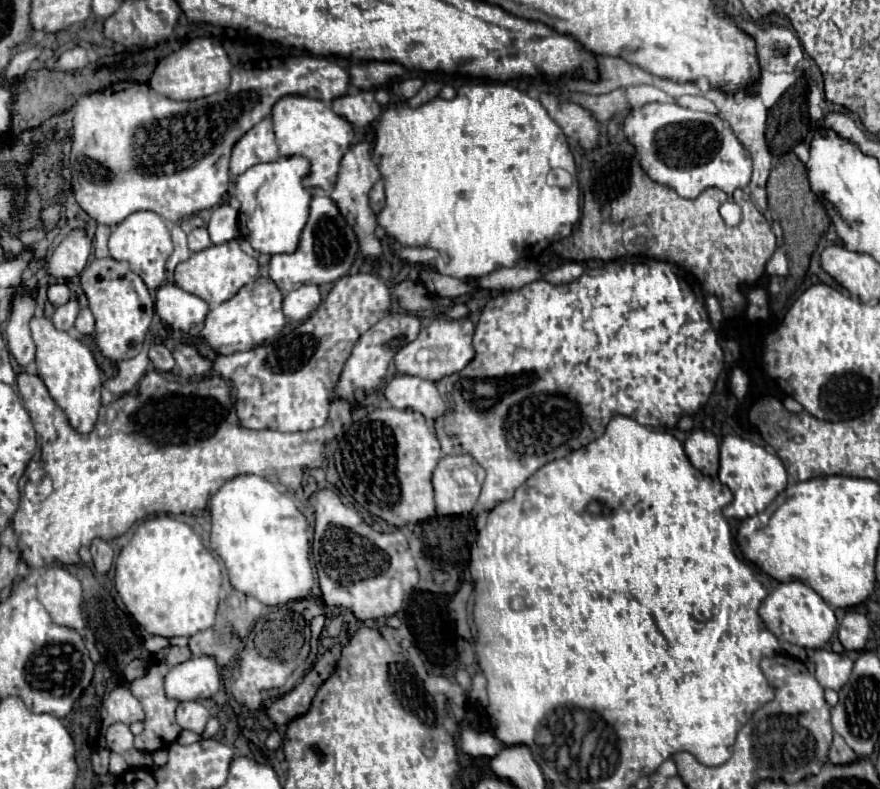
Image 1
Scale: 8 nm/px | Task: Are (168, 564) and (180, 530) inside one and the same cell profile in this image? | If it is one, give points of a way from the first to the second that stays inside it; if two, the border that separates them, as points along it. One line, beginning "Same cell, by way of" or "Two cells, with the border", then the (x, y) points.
Same cell, by way of (173, 547)

